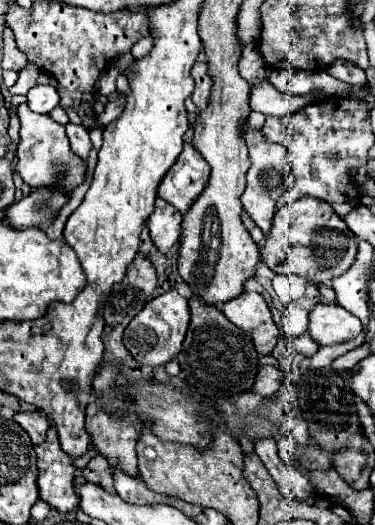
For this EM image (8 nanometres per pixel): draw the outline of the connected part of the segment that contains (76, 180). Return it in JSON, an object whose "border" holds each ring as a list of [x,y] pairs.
{"border":[[[26,103],[18,105],[20,119],[20,143],[18,143],[18,167],[16,171],[22,175],[24,183],[30,187],[38,185],[62,185],[62,189],[74,189],[84,181],[86,167],[78,157],[72,155],[70,141],[66,137],[64,125],[56,123],[50,115],[38,115],[30,111]]]}

